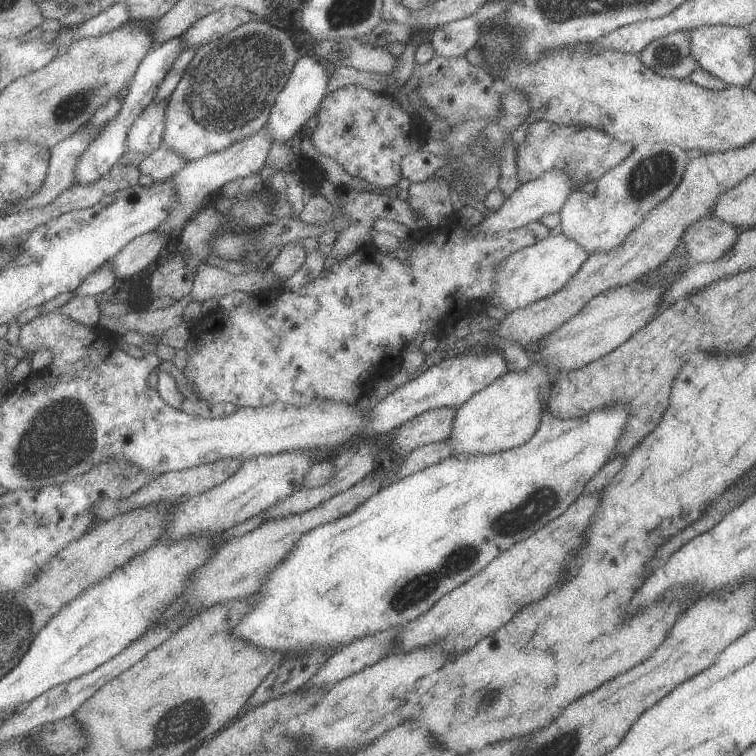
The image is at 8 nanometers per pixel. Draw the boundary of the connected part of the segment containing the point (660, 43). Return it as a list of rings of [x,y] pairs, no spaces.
[[[675,31],[656,38],[638,54],[639,60],[662,77],[686,79],[699,65],[689,52],[687,31]]]

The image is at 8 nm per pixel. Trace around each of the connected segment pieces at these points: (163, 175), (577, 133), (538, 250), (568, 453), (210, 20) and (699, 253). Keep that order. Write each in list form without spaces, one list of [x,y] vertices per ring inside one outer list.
[[[161,146],[156,151],[147,155],[139,164],[142,174],[150,176],[155,182],[163,182],[167,178],[172,178],[177,172],[183,170],[191,160],[187,156],[177,154],[173,149]]]
[[[537,120],[527,127],[523,144],[517,145],[517,152],[515,152],[517,180],[523,184],[536,179],[548,170],[557,170],[567,172],[575,188],[588,187],[601,178],[606,170],[621,164],[633,148],[634,145],[630,142],[615,140],[612,136],[603,134],[601,130],[582,126],[559,126],[544,120]]]
[[[563,233],[546,236],[535,244],[513,252],[497,267],[497,288],[487,304],[506,311],[528,307],[561,290],[587,258],[589,254]]]
[[[615,404],[615,406],[609,406],[609,408],[595,408],[595,410],[585,415],[567,420],[555,418],[551,412],[546,410],[536,434],[528,440],[529,444],[521,444],[509,450],[495,452],[495,454],[451,456],[442,460],[439,464],[430,466],[391,484],[381,492],[377,492],[373,498],[367,500],[353,514],[343,516],[343,518],[335,520],[335,522],[324,524],[311,532],[307,532],[297,542],[297,548],[293,548],[293,552],[285,558],[285,562],[277,564],[277,568],[269,574],[269,580],[265,580],[265,586],[261,589],[261,592],[258,592],[259,596],[261,596],[259,604],[253,608],[253,612],[249,612],[249,616],[245,616],[241,620],[241,624],[237,624],[235,636],[239,636],[241,640],[249,640],[251,644],[257,644],[259,648],[273,650],[273,652],[275,650],[285,652],[285,654],[291,654],[291,657],[293,657],[301,656],[303,652],[311,652],[313,648],[333,648],[333,650],[337,648],[340,650],[361,637],[377,634],[377,632],[385,632],[389,628],[403,626],[403,624],[417,620],[421,615],[427,614],[445,595],[463,586],[468,580],[484,571],[485,567],[493,559],[503,554],[513,544],[527,539],[528,536],[539,531],[545,524],[565,512],[567,507],[581,494],[585,482],[603,464],[613,458],[613,448],[617,444],[617,438],[621,434],[623,424],[627,424],[627,416],[629,416],[627,404],[625,406]]]
[[[228,6],[199,20],[182,34],[185,49],[199,48],[215,42],[236,28],[255,20],[255,15],[246,8]]]
[[[710,215],[689,224],[681,234],[680,243],[692,262],[709,263],[731,250],[737,238],[736,229]]]

